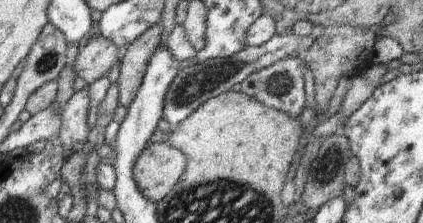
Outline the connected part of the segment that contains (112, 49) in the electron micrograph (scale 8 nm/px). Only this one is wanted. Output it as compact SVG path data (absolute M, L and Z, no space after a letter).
M96 33L77 54L73 65L76 77L81 77L90 85L108 75L118 61L117 54L120 52L117 49L118 46L110 39Z

